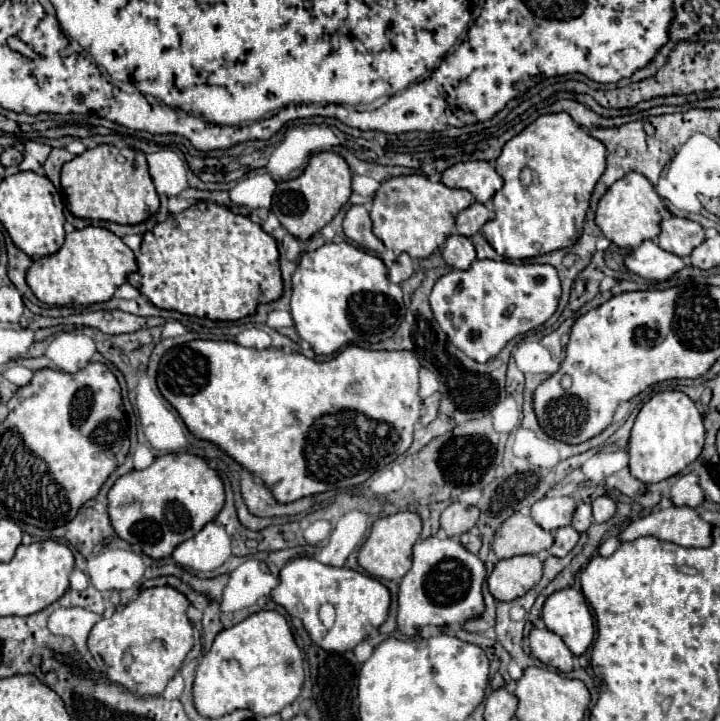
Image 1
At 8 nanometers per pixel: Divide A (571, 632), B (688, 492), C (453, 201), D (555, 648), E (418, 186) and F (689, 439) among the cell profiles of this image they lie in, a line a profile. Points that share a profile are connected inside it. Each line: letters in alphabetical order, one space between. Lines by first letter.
A
B
C E
D
F

